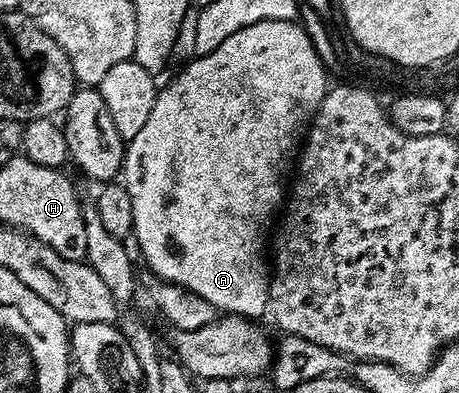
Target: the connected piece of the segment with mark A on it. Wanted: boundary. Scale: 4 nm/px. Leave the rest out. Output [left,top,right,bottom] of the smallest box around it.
[122,20,330,319]

